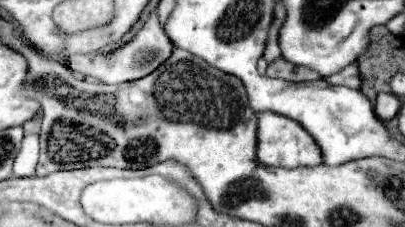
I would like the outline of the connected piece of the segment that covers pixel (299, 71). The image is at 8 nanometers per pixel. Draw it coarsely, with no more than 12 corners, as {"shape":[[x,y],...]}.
{"shape":[[283,58],[267,68],[269,78],[287,82],[311,82],[321,76]]}

